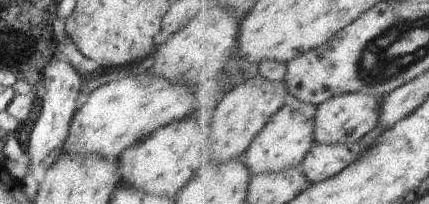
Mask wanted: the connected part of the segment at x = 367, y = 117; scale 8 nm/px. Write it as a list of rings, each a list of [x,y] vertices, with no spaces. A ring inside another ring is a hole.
[[[362,93],[345,94],[323,102],[317,106],[317,124],[314,127],[316,142],[327,145],[358,143],[379,124],[382,105],[382,98]]]

